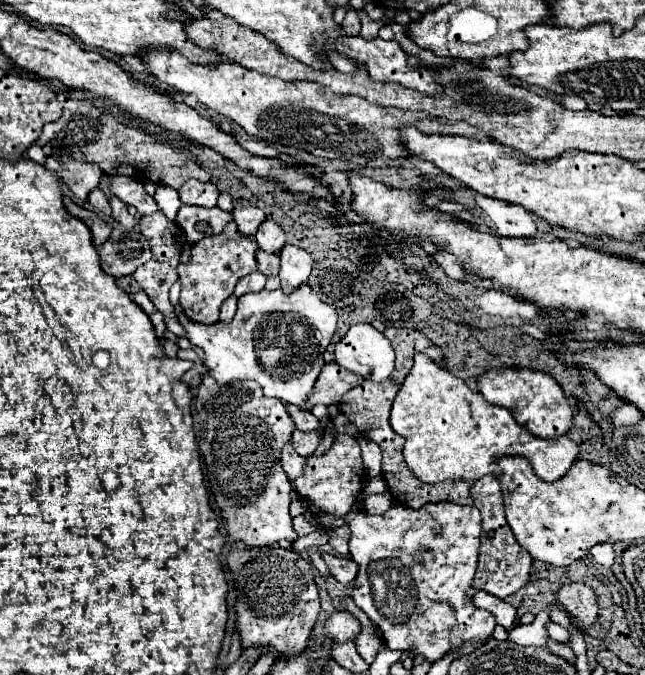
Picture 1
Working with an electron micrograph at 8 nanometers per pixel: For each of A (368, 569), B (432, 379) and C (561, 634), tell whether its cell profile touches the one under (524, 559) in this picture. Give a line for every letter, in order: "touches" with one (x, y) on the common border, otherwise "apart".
A: touches (479, 541)
B: touches (483, 476)
C: apart

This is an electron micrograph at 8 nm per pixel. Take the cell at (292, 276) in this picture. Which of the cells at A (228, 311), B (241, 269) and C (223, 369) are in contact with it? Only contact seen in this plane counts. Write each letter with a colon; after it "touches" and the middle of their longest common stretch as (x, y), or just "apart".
A: apart
B: apart
C: touches (292, 290)

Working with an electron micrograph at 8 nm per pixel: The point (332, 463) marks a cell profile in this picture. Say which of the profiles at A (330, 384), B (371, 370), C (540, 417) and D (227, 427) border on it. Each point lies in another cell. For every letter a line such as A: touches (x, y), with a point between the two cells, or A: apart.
A: apart
B: apart
C: apart
D: touches (291, 487)

